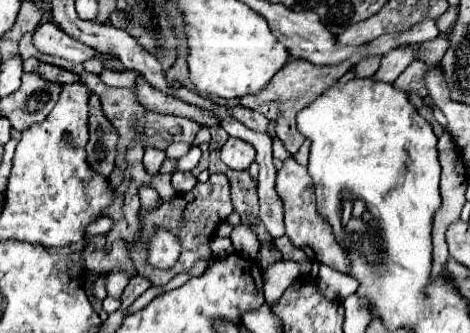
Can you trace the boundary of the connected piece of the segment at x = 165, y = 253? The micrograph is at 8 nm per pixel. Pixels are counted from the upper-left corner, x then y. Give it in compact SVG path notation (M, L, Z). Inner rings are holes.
M159 230L149 244L149 262L157 268L169 268L171 264L177 262L179 252L181 246L175 240L175 236L171 232Z

